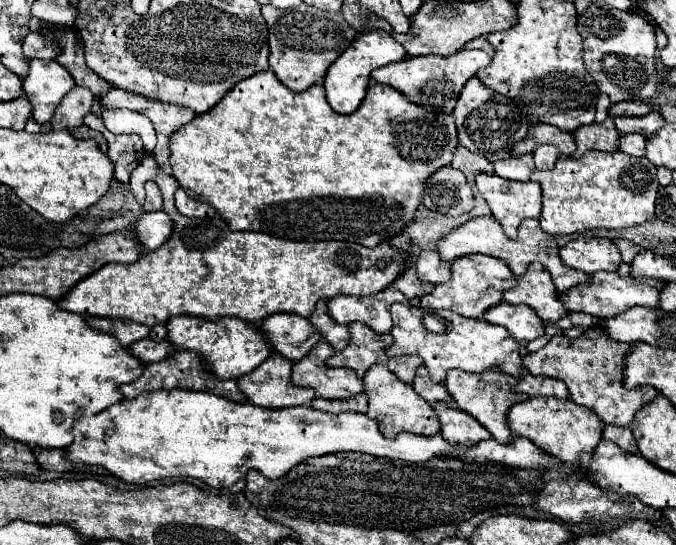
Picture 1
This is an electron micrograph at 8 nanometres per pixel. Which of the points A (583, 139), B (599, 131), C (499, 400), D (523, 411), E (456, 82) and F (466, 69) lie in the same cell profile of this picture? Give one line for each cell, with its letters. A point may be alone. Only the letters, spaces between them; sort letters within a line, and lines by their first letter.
A B
C
D
E F

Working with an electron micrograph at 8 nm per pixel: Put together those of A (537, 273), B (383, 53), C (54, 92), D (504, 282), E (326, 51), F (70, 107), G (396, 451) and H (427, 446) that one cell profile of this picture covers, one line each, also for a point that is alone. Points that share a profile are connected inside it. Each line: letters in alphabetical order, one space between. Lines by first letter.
A
B
C
D
E
F
G H

